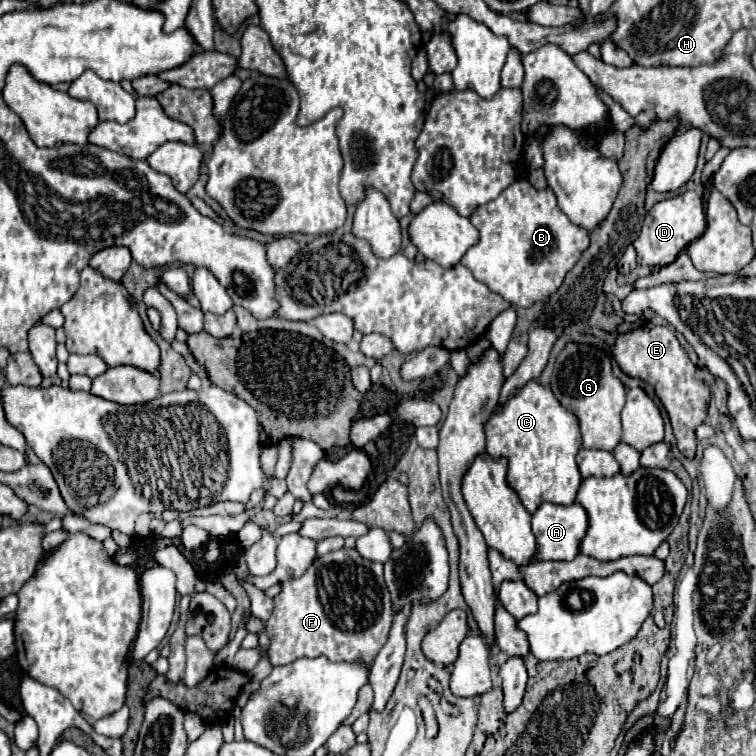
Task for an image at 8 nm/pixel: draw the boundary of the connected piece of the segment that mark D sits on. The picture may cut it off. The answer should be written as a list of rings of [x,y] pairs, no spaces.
[[[686,190],[680,196],[656,202],[652,206],[652,210],[646,214],[642,230],[638,234],[638,238],[634,240],[634,248],[638,254],[638,266],[666,266],[672,260],[676,260],[676,256],[682,252],[684,246],[688,246],[692,240],[696,240],[706,228],[706,216],[704,216],[704,204],[702,204],[702,196],[696,190]]]

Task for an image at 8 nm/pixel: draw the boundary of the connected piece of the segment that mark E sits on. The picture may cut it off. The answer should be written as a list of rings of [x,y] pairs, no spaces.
[[[654,326],[648,330],[636,328],[632,332],[620,334],[616,338],[612,352],[614,352],[614,360],[620,364],[620,368],[628,376],[638,376],[640,380],[654,386],[658,398],[662,400],[662,404],[670,416],[672,430],[674,430],[674,436],[678,442],[678,450],[686,458],[694,458],[694,454],[696,454],[694,430],[706,418],[710,388],[694,376],[696,366],[690,362],[688,354],[676,340],[676,334],[668,326]]]

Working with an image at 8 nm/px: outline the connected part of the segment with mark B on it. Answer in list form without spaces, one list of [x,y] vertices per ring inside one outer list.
[[[524,178],[512,182],[498,198],[478,206],[470,222],[478,228],[480,238],[460,262],[476,280],[484,282],[514,308],[528,308],[550,298],[590,244],[588,230],[572,224],[564,216],[554,192],[550,188],[536,190]]]

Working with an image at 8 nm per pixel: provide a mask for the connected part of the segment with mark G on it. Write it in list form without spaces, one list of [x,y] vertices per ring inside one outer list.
[[[568,342],[554,362],[550,388],[564,408],[580,420],[582,446],[598,450],[614,450],[620,442],[620,412],[626,402],[624,384],[612,374],[612,354],[592,344]]]

